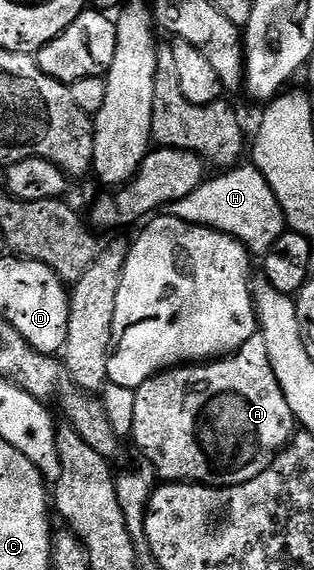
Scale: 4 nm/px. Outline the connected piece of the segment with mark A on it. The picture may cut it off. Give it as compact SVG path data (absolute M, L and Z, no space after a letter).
M258 332L251 340L247 340L247 344L240 346L236 354L228 355L220 360L210 361L208 364L185 364L180 368L166 370L162 373L156 374L153 378L148 378L146 382L135 392L135 420L133 421L133 433L131 438L132 441L137 441L138 448L141 449L147 457L149 457L146 458L148 465L153 467L158 479L164 480L165 482L200 482L202 486L242 486L243 484L247 484L251 480L255 480L259 477L260 474L262 474L262 472L264 472L265 469L267 469L267 467L269 467L269 465L273 462L273 459L276 458L277 455L280 454L281 451L293 441L295 437L295 429L293 430L293 426L295 428L295 419L293 413L291 412L291 408L287 404L287 396L283 396L283 388L279 386L279 380L275 378L275 372L271 366L271 360L269 359L267 352L267 344L263 340L263 336Z

